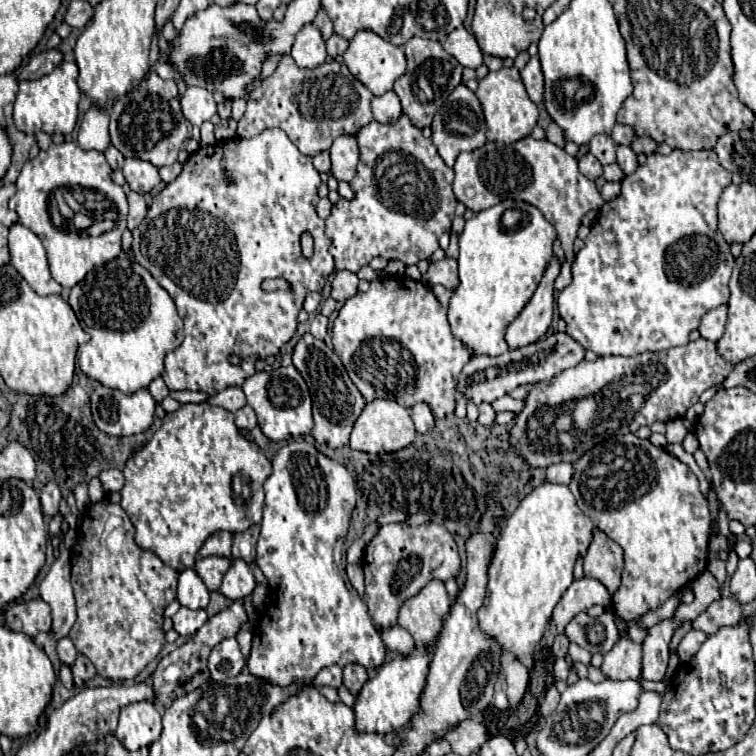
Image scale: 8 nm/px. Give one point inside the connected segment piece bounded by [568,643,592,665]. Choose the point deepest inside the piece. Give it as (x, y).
(577, 653)

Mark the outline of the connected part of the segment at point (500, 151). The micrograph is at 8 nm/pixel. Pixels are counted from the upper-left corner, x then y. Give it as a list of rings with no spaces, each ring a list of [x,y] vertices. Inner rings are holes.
[[[524,137],[514,143],[514,163],[510,145],[486,143],[484,147],[470,153],[460,153],[454,165],[452,187],[456,199],[474,213],[484,211],[504,199],[516,199],[536,205],[556,227],[568,263],[574,261],[572,243],[576,239],[582,217],[592,209],[598,211],[604,205],[604,199],[596,185],[584,175],[580,177],[578,161],[574,157],[570,157],[562,147],[550,143],[548,139],[536,141],[532,137]]]

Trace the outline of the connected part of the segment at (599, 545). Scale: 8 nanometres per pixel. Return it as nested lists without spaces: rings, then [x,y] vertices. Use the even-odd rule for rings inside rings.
[[[594,529],[592,541],[584,557],[584,575],[598,579],[610,593],[614,593],[620,585],[622,565],[624,565],[624,553],[620,545],[614,543],[600,529]]]

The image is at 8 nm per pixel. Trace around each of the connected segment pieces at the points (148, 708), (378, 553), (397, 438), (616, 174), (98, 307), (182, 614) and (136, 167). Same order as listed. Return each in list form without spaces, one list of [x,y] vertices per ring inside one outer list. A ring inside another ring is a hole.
[[[138,701],[138,703],[126,705],[120,711],[114,737],[128,751],[138,751],[140,747],[152,745],[160,737],[162,733],[160,719],[162,717],[152,701]]]
[[[390,523],[380,527],[368,543],[362,569],[366,583],[364,599],[376,627],[382,631],[396,625],[398,611],[404,601],[414,597],[432,579],[448,581],[458,577],[460,557],[454,537],[442,525],[424,523],[418,527],[408,527],[404,523]]]
[[[374,399],[366,403],[362,415],[354,423],[354,431],[350,437],[350,447],[364,453],[394,453],[396,449],[408,447],[416,439],[416,429],[412,425],[408,409],[388,399]]]
[[[610,163],[610,165],[604,167],[604,179],[606,181],[622,181],[624,171],[618,167],[618,163]]]
[[[126,257],[96,265],[96,269],[70,291],[68,303],[82,329],[90,335],[90,341],[78,347],[82,373],[122,393],[134,393],[160,377],[166,353],[176,349],[184,339],[176,335],[182,329],[182,319],[170,295],[144,267]]]
[[[180,607],[180,611],[172,617],[174,621],[174,629],[178,631],[178,635],[194,635],[198,631],[198,627],[208,620],[207,613],[204,609],[188,609],[188,607]]]
[[[126,159],[122,165],[122,173],[126,183],[130,185],[132,191],[136,193],[150,193],[158,183],[162,183],[158,169],[142,159]],[[158,179],[158,181],[156,181]]]

